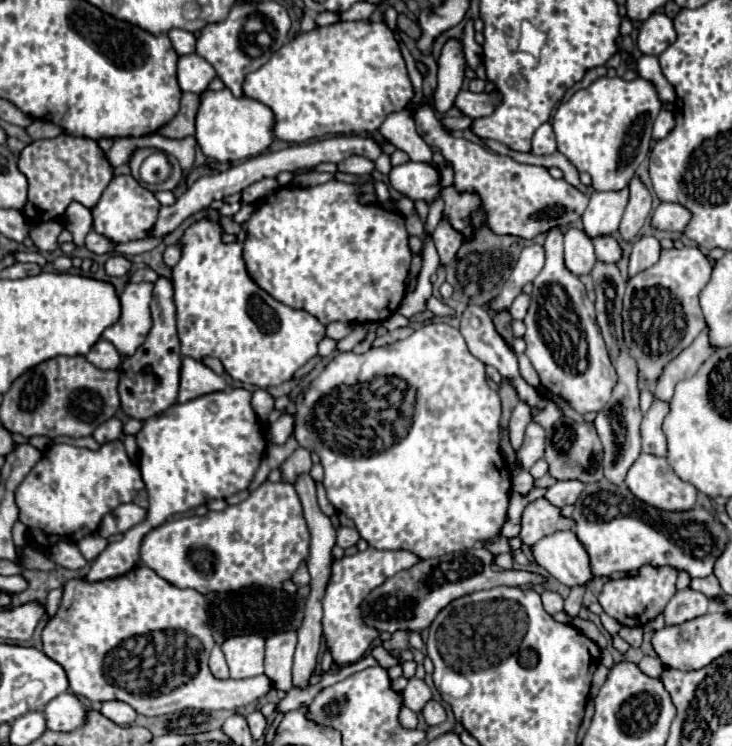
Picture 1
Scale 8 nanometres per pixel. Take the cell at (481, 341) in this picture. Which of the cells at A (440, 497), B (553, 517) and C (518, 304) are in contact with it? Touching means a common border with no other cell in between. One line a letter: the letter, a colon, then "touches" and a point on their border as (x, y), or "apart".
A: touches (470, 350)
B: apart
C: apart

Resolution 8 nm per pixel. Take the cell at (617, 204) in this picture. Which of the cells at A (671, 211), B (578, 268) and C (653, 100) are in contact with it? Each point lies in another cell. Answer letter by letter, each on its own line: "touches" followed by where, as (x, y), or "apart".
A: apart
B: touches (585, 232)
C: touches (611, 190)

